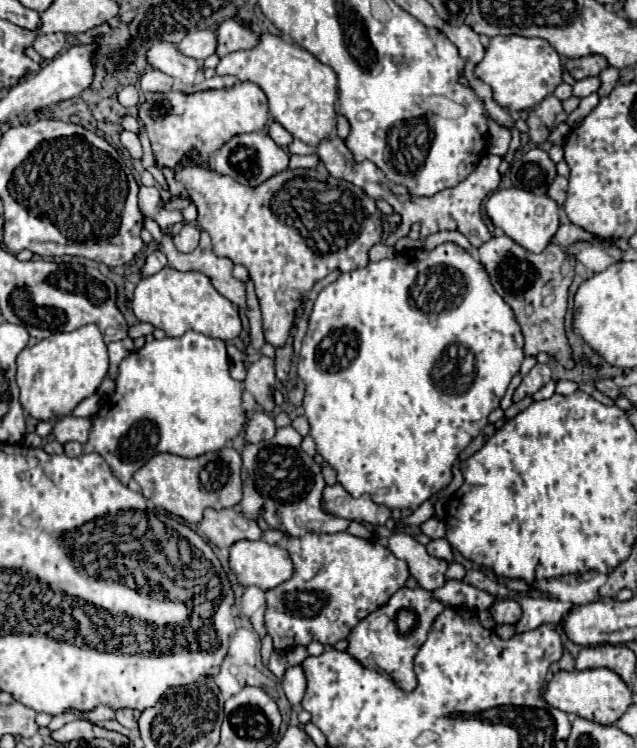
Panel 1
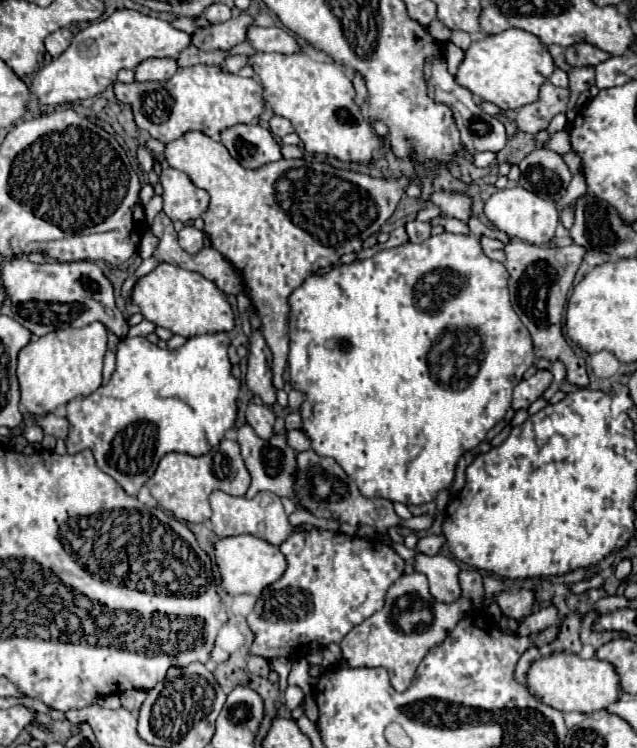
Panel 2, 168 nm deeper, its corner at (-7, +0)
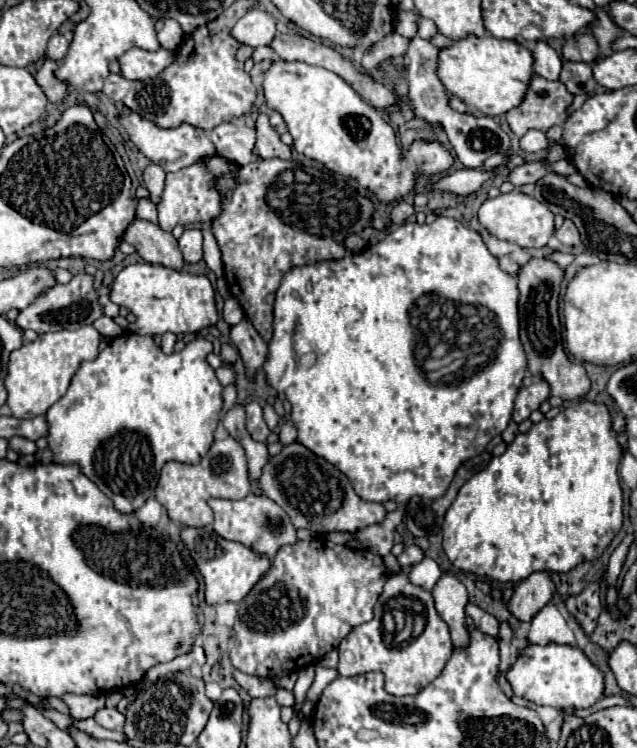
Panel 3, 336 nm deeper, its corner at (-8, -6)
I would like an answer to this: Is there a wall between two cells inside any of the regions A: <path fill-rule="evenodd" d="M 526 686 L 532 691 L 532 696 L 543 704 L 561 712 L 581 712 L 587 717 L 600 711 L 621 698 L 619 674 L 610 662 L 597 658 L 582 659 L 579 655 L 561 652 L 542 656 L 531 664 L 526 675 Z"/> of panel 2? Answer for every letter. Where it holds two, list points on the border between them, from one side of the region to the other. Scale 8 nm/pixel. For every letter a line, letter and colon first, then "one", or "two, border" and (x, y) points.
A: one

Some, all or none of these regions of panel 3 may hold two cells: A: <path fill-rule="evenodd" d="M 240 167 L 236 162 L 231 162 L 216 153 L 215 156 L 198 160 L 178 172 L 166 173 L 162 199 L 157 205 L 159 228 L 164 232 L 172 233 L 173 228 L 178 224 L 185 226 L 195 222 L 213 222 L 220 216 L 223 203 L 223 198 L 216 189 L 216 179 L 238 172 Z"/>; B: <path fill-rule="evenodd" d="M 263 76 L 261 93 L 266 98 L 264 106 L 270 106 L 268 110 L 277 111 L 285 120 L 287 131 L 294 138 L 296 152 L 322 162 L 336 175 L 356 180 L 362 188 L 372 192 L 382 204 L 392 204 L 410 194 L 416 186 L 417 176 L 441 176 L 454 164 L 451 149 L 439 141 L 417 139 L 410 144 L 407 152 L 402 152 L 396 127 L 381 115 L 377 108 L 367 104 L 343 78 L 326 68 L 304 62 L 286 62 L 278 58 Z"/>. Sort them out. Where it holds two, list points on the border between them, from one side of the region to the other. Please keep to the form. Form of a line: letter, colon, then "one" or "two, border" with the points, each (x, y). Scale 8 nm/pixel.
A: one
B: one

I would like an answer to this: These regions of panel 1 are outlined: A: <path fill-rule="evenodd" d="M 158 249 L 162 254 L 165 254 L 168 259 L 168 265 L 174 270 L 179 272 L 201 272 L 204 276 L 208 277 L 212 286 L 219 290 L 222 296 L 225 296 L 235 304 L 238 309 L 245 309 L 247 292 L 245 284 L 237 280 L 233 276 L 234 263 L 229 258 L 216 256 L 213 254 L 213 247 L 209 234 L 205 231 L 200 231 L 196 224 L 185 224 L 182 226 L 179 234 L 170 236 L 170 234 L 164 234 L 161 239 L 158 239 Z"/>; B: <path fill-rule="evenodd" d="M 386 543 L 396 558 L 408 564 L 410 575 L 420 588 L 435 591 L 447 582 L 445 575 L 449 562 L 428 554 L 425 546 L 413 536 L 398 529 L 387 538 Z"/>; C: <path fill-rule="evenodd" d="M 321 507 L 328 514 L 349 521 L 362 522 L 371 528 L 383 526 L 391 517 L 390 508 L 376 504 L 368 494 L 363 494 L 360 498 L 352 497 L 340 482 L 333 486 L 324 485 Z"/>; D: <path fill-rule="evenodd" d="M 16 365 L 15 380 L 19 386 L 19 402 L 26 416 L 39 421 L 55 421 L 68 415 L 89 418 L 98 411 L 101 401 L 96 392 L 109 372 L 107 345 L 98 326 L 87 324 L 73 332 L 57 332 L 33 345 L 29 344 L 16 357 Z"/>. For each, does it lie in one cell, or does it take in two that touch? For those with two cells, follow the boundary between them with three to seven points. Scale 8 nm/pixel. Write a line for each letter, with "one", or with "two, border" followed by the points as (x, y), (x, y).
A: two, border (201, 231), (198, 245), (188, 252), (182, 252), (173, 244), (173, 236)
B: one
C: one
D: two, border (95, 396), (86, 397), (72, 411), (73, 414)

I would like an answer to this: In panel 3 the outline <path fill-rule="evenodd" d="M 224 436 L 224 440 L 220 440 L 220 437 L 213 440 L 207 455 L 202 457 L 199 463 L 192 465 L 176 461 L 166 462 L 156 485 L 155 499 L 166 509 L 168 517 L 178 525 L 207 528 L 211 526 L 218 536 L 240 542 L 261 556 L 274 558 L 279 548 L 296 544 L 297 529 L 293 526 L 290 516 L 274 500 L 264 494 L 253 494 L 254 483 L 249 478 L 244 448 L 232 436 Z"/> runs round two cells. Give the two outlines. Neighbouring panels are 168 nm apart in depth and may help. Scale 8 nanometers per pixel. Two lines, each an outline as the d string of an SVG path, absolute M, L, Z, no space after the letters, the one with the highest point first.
M224 435L224 440L216 437L207 455L201 458L196 464L183 464L176 461L169 461L162 467L158 484L155 489L155 499L166 509L168 517L178 525L210 528L213 523L213 510L207 502L210 498L222 498L228 500L241 500L254 492L254 483L249 478L247 459L244 448L234 440L232 436Z
M250 494L241 500L210 498L207 502L213 510L212 529L218 536L233 542L240 542L261 556L274 558L279 548L296 544L297 529L290 516L280 505L264 494Z

